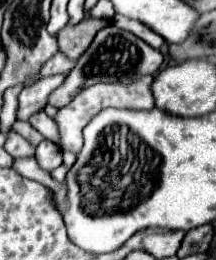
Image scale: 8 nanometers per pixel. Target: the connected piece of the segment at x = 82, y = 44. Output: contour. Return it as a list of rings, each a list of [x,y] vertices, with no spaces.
[[[87,20],[87,22],[79,22],[77,26],[69,26],[59,34],[59,48],[61,52],[69,58],[69,60],[77,60],[91,44],[91,40],[95,38],[97,30],[107,24],[103,20]]]

